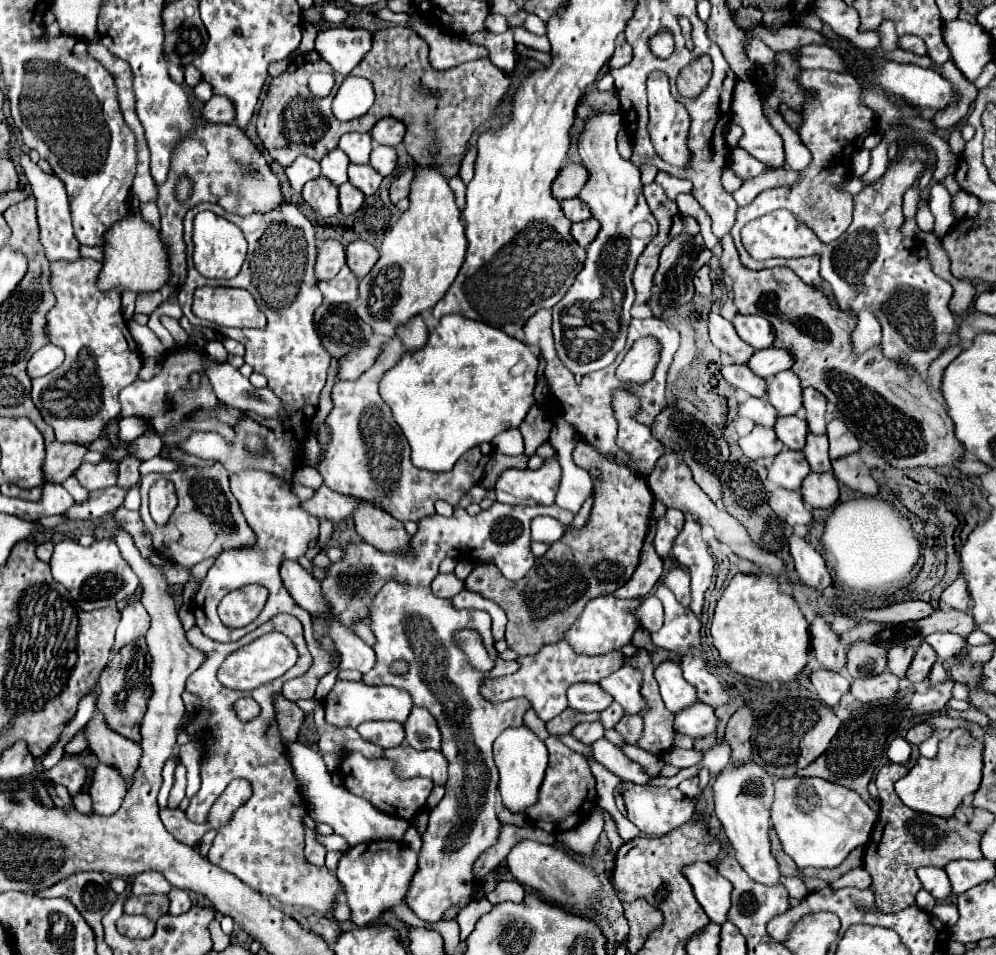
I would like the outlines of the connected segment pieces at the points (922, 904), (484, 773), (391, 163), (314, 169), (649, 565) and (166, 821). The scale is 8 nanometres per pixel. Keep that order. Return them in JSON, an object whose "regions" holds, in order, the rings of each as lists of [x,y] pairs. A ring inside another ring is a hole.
{"regions":[[[[921,889],[921,891],[917,893],[917,901],[915,901],[915,903],[917,903],[917,907],[919,907],[919,909],[929,911],[929,913],[931,913],[931,911],[933,911],[933,907],[935,907],[935,899],[933,899],[925,889]]],[[[389,581],[379,591],[379,597],[375,597],[375,605],[371,605],[371,623],[369,625],[375,633],[375,637],[377,637],[377,645],[373,647],[373,651],[377,653],[379,665],[371,673],[363,675],[363,681],[367,685],[393,685],[397,689],[405,689],[411,695],[415,705],[427,709],[437,721],[437,727],[439,727],[441,737],[443,737],[441,739],[441,751],[445,753],[445,757],[449,761],[449,779],[445,783],[445,797],[429,813],[427,829],[421,835],[423,845],[421,845],[421,851],[419,851],[419,867],[417,867],[417,873],[413,875],[413,879],[409,883],[409,891],[405,895],[405,903],[409,905],[409,909],[419,919],[433,923],[433,921],[441,921],[449,907],[455,905],[461,911],[463,907],[467,907],[473,901],[475,887],[479,885],[479,881],[473,875],[473,863],[489,847],[493,847],[497,843],[499,833],[501,833],[501,823],[499,823],[497,813],[495,813],[499,775],[495,773],[491,747],[493,747],[493,741],[505,729],[523,725],[523,715],[527,713],[531,703],[527,699],[519,697],[519,699],[503,701],[499,705],[491,705],[479,695],[481,679],[509,675],[509,673],[515,673],[519,669],[517,661],[507,663],[503,659],[497,659],[497,665],[485,675],[469,663],[467,655],[457,645],[455,633],[465,631],[465,629],[475,631],[481,637],[483,643],[491,643],[491,617],[483,611],[475,611],[475,609],[457,611],[457,609],[451,609],[449,599],[435,597],[429,587],[419,589],[419,587],[401,585],[397,581]],[[395,661],[405,661],[409,665],[409,671],[403,673],[403,675],[391,673],[391,665]]],[[[375,145],[375,147],[373,147],[369,165],[371,165],[377,173],[381,173],[383,177],[391,175],[391,171],[395,169],[395,163],[397,163],[397,155],[395,155],[395,149],[393,149],[393,147],[385,147],[385,145]]],[[[299,157],[285,169],[285,173],[287,173],[287,179],[289,179],[291,187],[297,193],[301,193],[301,189],[303,189],[303,185],[307,181],[311,181],[311,179],[321,175],[321,169],[319,169],[317,161],[311,161],[309,157]]],[[[645,543],[643,553],[641,553],[641,563],[635,569],[635,575],[627,581],[627,585],[617,589],[613,593],[613,597],[617,597],[617,599],[643,599],[645,595],[649,595],[653,591],[655,583],[661,577],[661,571],[663,571],[663,561],[655,553],[653,545]]],[[[165,807],[161,811],[161,821],[165,825],[165,829],[177,839],[177,841],[185,841],[185,845],[195,847],[195,843],[201,839],[201,835],[205,831],[215,828],[214,822],[207,822],[207,825],[197,825],[193,821],[187,819],[185,811],[181,807]]]]}

